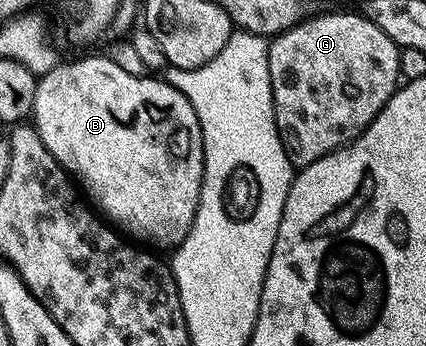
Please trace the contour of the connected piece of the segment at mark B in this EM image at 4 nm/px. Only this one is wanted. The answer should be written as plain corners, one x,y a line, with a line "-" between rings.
102,54
102,56
82,56
79,60
68,61
67,64
66,61
59,62
52,70
45,72
39,79
38,89
36,90
36,102
32,113
32,123
34,129
40,134
44,146
48,146
52,158
56,158
59,166
77,177
80,184
80,179
82,179
83,185
81,184
81,187
84,192
84,187
86,187
87,193
85,192
85,195
88,197
89,203
115,229
121,230
127,237
133,238
143,245
153,246
155,249
167,248
167,250
173,250
184,242
184,238
196,218
196,210
200,202
200,194
202,193
204,146
202,145
200,122
196,118
196,109
192,106
192,102
188,102
188,98
179,88
174,87
173,83
166,81
165,84
164,81
158,79
162,78
155,78
150,74
144,76
128,74
122,67
116,66
116,62
112,62
109,55
106,54

